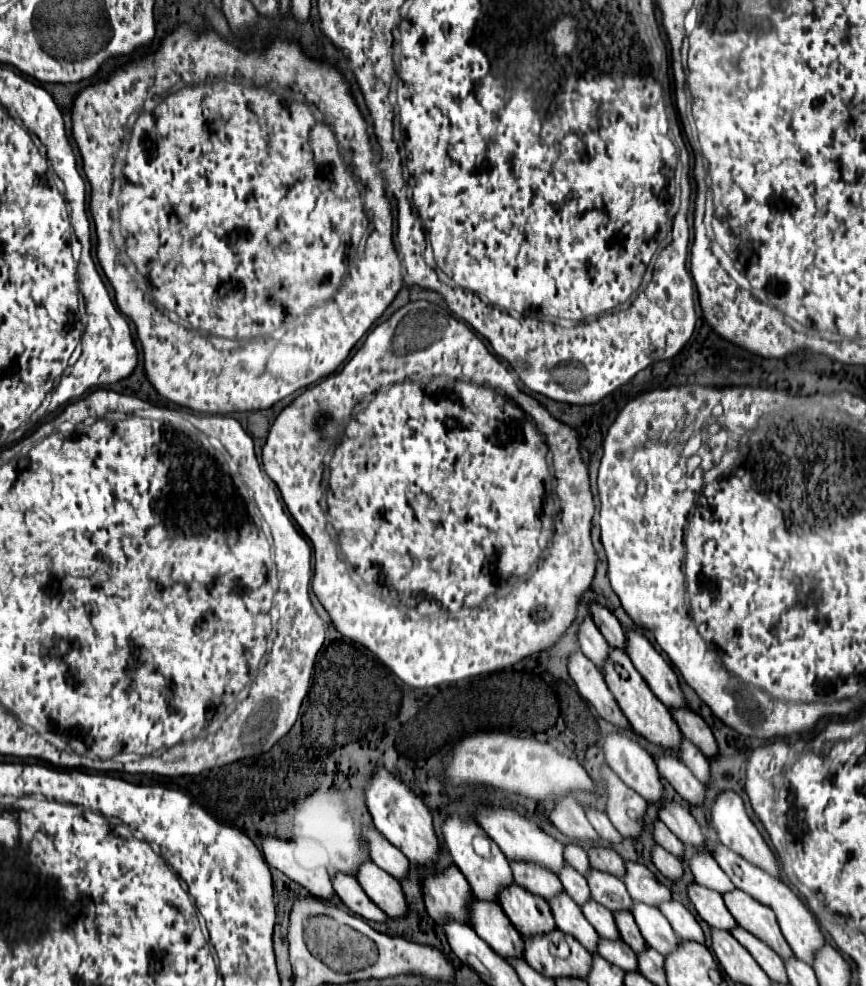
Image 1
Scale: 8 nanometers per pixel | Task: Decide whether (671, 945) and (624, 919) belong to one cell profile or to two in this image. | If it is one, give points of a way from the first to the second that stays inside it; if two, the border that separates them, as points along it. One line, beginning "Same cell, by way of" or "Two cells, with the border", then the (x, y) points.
Two cells, with the border (632, 912), (633, 917), (635, 918), (637, 925), (639, 926), (641, 935), (645, 938), (645, 941), (647, 942), (648, 946)

